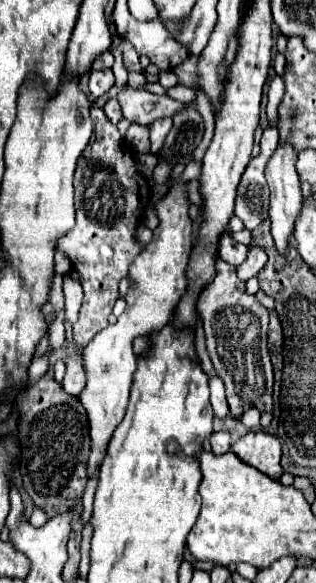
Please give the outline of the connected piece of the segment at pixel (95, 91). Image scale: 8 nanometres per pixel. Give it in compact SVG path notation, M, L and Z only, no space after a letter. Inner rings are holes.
M101 69L101 71L93 71L89 75L89 97L95 101L103 95L107 95L107 91L113 87L115 79L111 69Z

